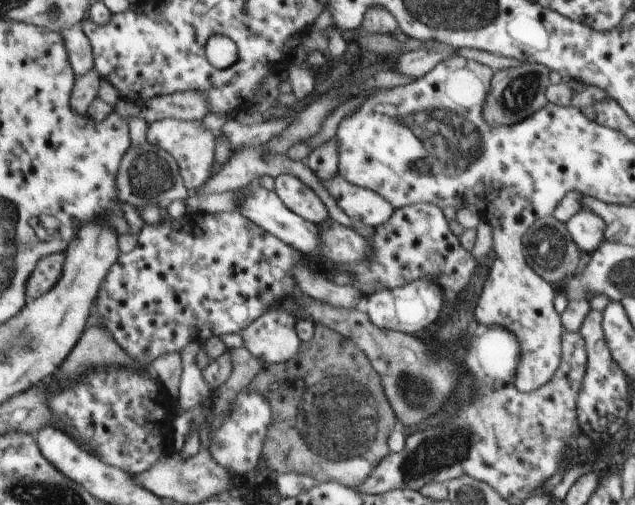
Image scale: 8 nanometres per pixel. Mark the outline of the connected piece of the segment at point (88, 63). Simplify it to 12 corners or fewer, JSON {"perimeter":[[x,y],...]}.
{"perimeter":[[80,24],[60,31],[78,77],[95,70],[95,54]]}

